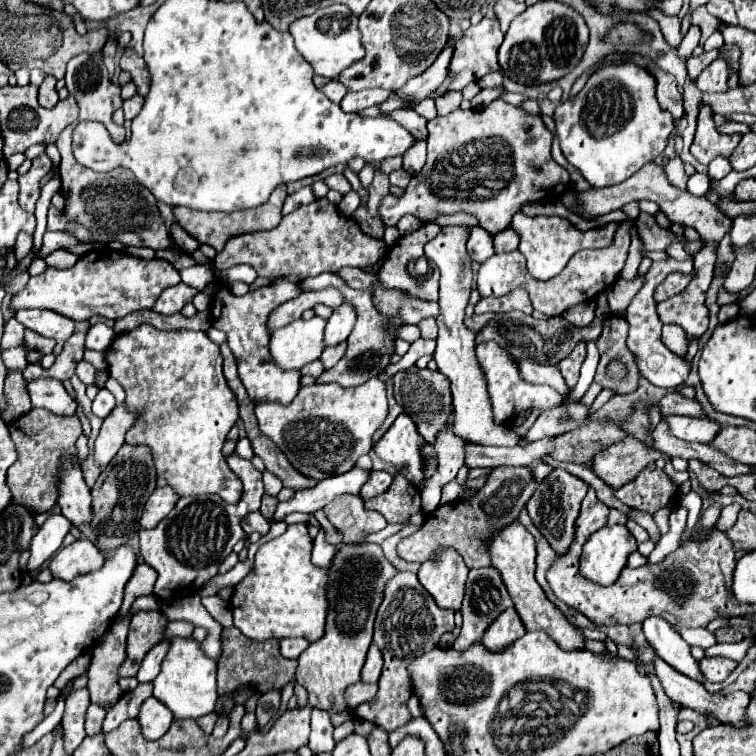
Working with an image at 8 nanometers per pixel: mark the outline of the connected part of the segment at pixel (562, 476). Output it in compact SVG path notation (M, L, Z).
M553 470L533 492L533 496L527 502L527 512L533 520L533 524L539 528L539 532L545 536L549 546L557 554L567 554L567 548L575 540L575 520L579 516L581 500L587 494L587 484L575 476L571 476L565 470Z

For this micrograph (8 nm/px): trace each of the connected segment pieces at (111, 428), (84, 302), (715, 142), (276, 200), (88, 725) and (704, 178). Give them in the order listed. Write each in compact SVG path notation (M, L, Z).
M125 404L115 406L115 410L103 420L101 426L101 442L105 446L95 446L95 462L99 466L107 466L111 462L111 458L117 454L117 450L123 446L125 442L125 434L127 430L137 422L137 414L127 410Z
M95 248L83 254L73 268L47 268L43 274L29 278L27 286L11 298L9 308L13 312L21 308L45 308L63 314L75 322L89 320L91 316L119 320L135 310L153 308L161 292L179 282L179 272L167 260L143 260L125 252Z
M707 104L701 106L695 140L691 144L691 154L701 164L709 164L717 154L725 154L725 156L731 154L739 144L739 140L741 140L741 134L731 134L731 136L717 134L715 122L713 122L713 110Z
M281 184L273 190L271 198L263 206L257 206L255 210L239 210L239 212L225 214L225 212L199 212L199 210L191 210L191 208L175 208L175 220L193 238L197 238L199 244L209 244L219 252L227 244L227 240L233 238L233 236L247 234L247 232L257 232L257 230L271 230L273 226L277 226L279 220L281 220L281 206L283 206L285 196L287 196L286 185Z
M95 704L89 706L87 718L85 718L85 732L87 732L87 736L93 736L93 734L101 732L101 724L103 724L105 714L107 714L107 710L103 710L101 706L95 706Z
M695 172L689 182L687 182L687 190L695 196L705 196L707 190L709 190L709 176L707 174L699 174Z

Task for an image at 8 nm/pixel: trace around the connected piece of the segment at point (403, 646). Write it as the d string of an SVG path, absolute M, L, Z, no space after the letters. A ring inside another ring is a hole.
M397 572L393 578L387 580L383 602L377 610L375 618L375 636L373 642L379 646L385 658L383 674L379 678L379 692L373 700L359 704L353 714L361 720L373 722L375 726L383 728L385 732L393 732L399 726L405 726L411 720L411 714L407 710L407 700L413 694L411 676L409 676L409 664L411 660L419 658L421 654L437 648L439 638L445 632L453 632L453 610L441 610L433 598L423 590L423 586L417 580L417 574L413 572Z

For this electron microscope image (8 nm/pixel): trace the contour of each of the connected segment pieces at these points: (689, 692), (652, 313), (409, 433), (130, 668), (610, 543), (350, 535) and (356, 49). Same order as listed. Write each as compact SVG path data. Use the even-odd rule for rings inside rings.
M655 656L655 660L653 660L653 670L649 670L649 668L645 666L645 672L647 672L647 674L653 672L653 674L659 678L659 682L661 682L665 694L667 694L673 702L677 702L677 704L681 704L681 706L687 706L687 708L691 708L691 710L695 710L695 712L699 712L699 714L703 714L703 716L711 716L711 718L719 720L721 724L747 726L745 710L747 710L749 700L751 700L751 696L749 696L747 692L731 692L731 694L721 695L719 693L712 694L711 692L707 692L699 682L695 682L695 680L691 680L691 678L679 674L677 670L673 670L667 662L663 662L663 660L657 658L657 656Z
M667 258L667 260L661 260L661 262L653 262L651 268L649 268L649 272L645 274L641 290L635 294L635 298L627 306L627 324L629 324L627 348L635 354L635 362L639 366L641 378L649 380L653 386L659 386L659 388L675 388L675 386L683 384L687 380L687 376L689 376L689 364L685 362L685 358L677 358L673 352L669 352L665 348L665 344L661 342L661 326L663 324L661 324L661 320L657 316L657 310L655 310L657 304L653 300L653 290L671 272L689 274L691 270L693 270L693 260L679 262L679 260Z
M403 412L381 436L381 440L373 444L373 450L381 460L395 464L409 482L417 484L419 480L423 480L423 444L425 442L419 436L413 420Z
M141 610L133 614L127 638L127 660L121 666L119 676L137 676L145 654L165 638L167 622L169 620L163 618L163 612L159 610Z
M603 526L601 530L597 530L595 534L591 534L587 538L587 542L583 544L583 554L581 554L581 574L595 582L595 584L603 584L609 586L613 584L621 570L627 564L627 558L631 552L637 550L637 542L633 538L633 534L627 530L627 526Z
M339 496L323 508L327 520L343 534L343 544L363 544L367 534L379 532L387 522L377 514L363 508L359 496Z
M335 4L323 10L317 10L313 16L299 18L291 24L289 32L295 38L295 48L303 54L303 58L313 66L315 74L335 80L347 66L361 60L365 56L361 34L357 28L357 16L343 4Z

